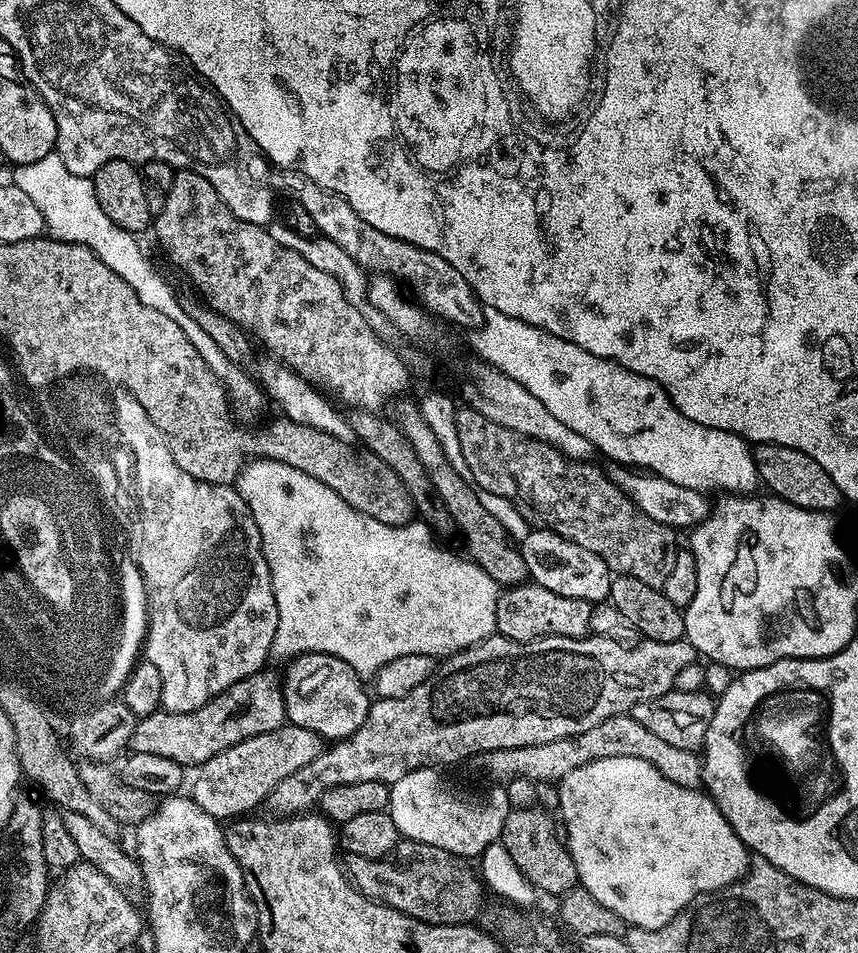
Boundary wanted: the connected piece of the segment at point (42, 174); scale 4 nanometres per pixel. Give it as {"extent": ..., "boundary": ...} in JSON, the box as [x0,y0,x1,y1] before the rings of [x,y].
{"extent":[15,154,262,413],"boundary":[[[59,154],[38,158],[38,162],[19,165],[15,171],[16,187],[22,190],[22,194],[29,196],[34,206],[38,206],[49,237],[64,240],[68,244],[81,244],[98,258],[102,258],[102,262],[106,262],[106,266],[110,266],[110,270],[114,270],[114,274],[118,274],[122,282],[129,284],[134,294],[138,294],[138,298],[142,298],[146,306],[159,310],[166,314],[166,318],[182,326],[182,334],[186,334],[186,338],[194,342],[194,350],[198,350],[198,354],[206,358],[206,366],[210,366],[210,370],[214,370],[216,377],[224,384],[231,407],[237,413],[259,410],[262,392],[257,381],[253,377],[251,380],[245,369],[230,362],[226,354],[218,348],[218,342],[214,342],[214,338],[210,338],[210,334],[206,334],[206,330],[202,330],[202,326],[198,326],[198,322],[194,322],[194,318],[190,318],[190,314],[182,310],[177,293],[172,293],[171,286],[156,273],[151,262],[144,257],[144,252],[136,241],[139,239],[133,233],[122,230],[114,222],[110,222],[110,218],[106,218],[106,210],[98,206],[98,198],[94,194],[94,186],[89,177],[70,174]]]}

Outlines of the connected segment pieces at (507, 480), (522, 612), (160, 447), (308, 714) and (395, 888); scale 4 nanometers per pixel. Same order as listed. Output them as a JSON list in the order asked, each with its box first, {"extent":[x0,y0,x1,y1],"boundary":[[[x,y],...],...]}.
[{"extent":[456,406,678,589],"boundary":[[[474,406],[457,407],[456,429],[458,444],[462,446],[464,468],[470,473],[471,483],[477,489],[505,496],[533,525],[566,536],[578,542],[578,546],[586,546],[586,550],[594,550],[594,554],[598,554],[598,558],[602,558],[613,573],[633,576],[646,582],[646,586],[663,589],[670,570],[674,570],[674,558],[678,551],[677,533],[662,522],[654,522],[642,514],[642,510],[638,510],[636,503],[609,478],[603,467],[595,468],[592,462],[569,460],[548,444],[526,438],[514,430],[506,430],[506,426],[498,426],[498,422],[490,422]]]},{"extent":[496,582,593,644],"boundary":[[[525,582],[501,591],[496,611],[496,632],[519,644],[528,644],[547,636],[579,640],[591,633],[593,607],[591,600],[566,598],[562,594],[554,594],[554,590],[546,590],[538,583]]]},{"extent":[112,394,278,712],"boundary":[[[127,394],[119,395],[112,396],[113,405],[116,407],[118,430],[126,438],[128,446],[136,448],[139,457],[138,464],[134,468],[134,474],[136,474],[136,493],[134,493],[134,496],[139,501],[138,529],[140,528],[140,545],[136,548],[134,559],[140,565],[140,573],[144,579],[144,589],[148,595],[146,659],[154,662],[154,666],[158,666],[158,674],[162,674],[163,711],[189,712],[190,710],[198,710],[198,706],[206,706],[206,702],[210,702],[210,698],[222,694],[222,690],[234,686],[234,682],[261,671],[267,665],[264,663],[269,663],[270,646],[274,642],[274,630],[278,630],[278,602],[274,598],[272,575],[264,557],[260,531],[252,517],[252,511],[248,509],[246,502],[241,498],[235,487],[227,484],[202,482],[198,478],[186,474],[186,470],[182,470],[182,466],[178,466],[178,462],[174,462],[174,454],[170,450],[168,439],[164,437],[162,430],[158,430],[158,426],[154,426],[150,414],[146,414],[146,410],[142,407],[142,402],[138,402],[138,398]]]},{"extent":[282,652,370,742],"boundary":[[[304,652],[287,661],[285,668],[288,669],[282,672],[282,687],[287,723],[314,730],[332,742],[347,740],[362,726],[368,713],[370,692],[368,696],[365,681],[342,658],[325,652]]]},{"extent":[346,838,486,925],"boundary":[[[401,838],[396,841],[394,855],[391,858],[371,860],[365,856],[348,856],[346,875],[352,887],[363,896],[378,904],[385,904],[387,908],[398,910],[410,918],[418,918],[427,924],[471,925],[485,903],[486,888],[477,869],[473,865],[471,868],[468,864],[471,863],[465,857],[450,854],[450,850],[438,850],[438,846],[426,846],[417,840]]]}]

